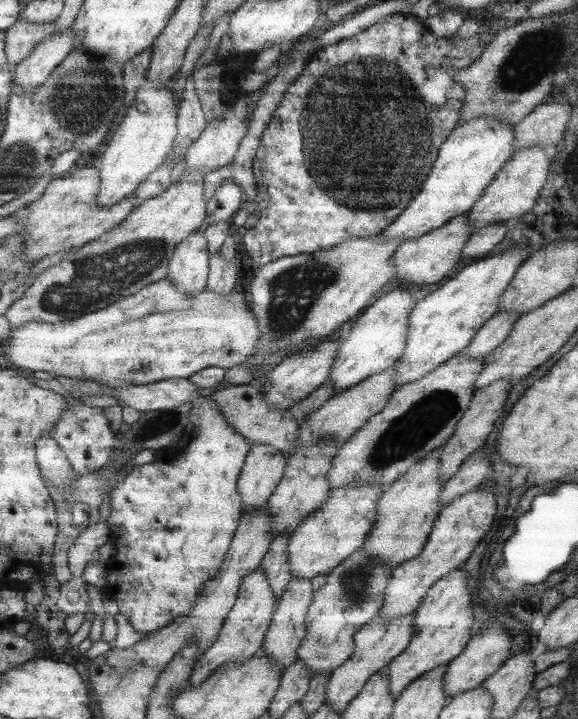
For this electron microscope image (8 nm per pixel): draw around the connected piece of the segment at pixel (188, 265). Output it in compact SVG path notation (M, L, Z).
M194 230L173 253L168 280L185 294L202 292L209 275L209 256L204 231Z

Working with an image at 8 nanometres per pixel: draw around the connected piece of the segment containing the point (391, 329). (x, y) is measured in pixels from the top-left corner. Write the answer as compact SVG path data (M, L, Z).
M396 288L382 295L364 314L358 315L351 333L340 339L338 355L326 380L333 385L334 395L352 389L372 374L381 373L395 364L409 344L410 313L413 312L414 304L417 303L410 292Z

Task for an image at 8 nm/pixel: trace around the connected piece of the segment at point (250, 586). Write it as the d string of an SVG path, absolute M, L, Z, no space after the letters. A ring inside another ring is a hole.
M258 566L258 569L245 576L240 592L237 594L237 602L225 618L225 624L222 625L217 640L204 651L201 662L194 664L189 689L198 688L204 684L214 670L220 669L228 662L246 662L248 658L259 653L265 642L270 622L273 620L276 606L277 594L269 582L269 576L266 575L266 570L262 570L262 566Z

